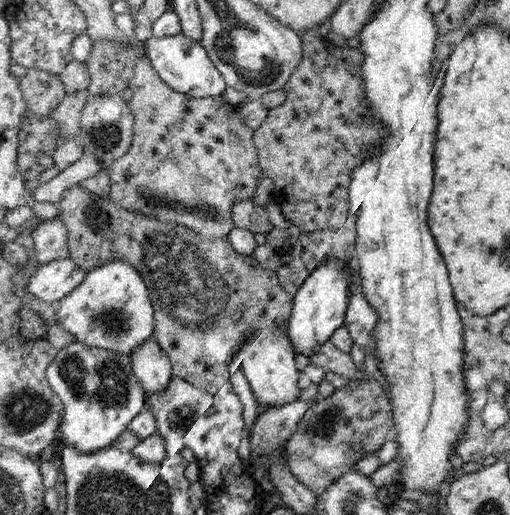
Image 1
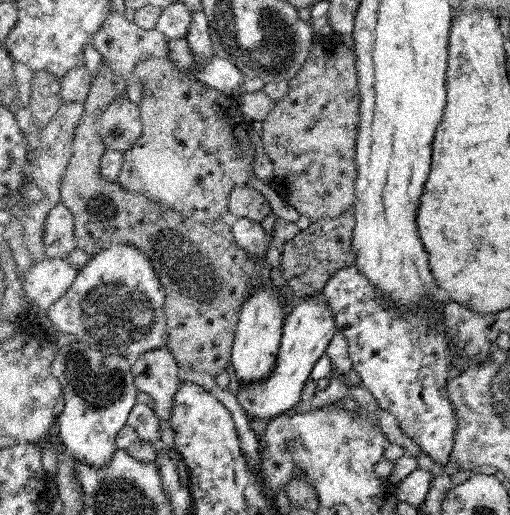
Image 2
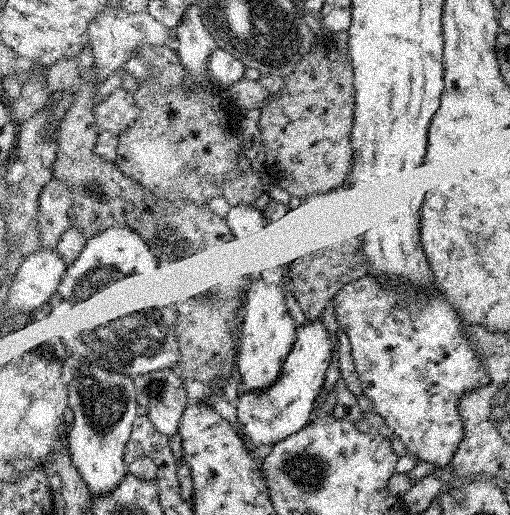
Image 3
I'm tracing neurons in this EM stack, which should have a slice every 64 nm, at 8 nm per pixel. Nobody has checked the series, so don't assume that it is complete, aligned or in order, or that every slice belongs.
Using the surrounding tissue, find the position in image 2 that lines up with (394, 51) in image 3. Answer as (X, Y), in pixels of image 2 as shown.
(397, 58)

